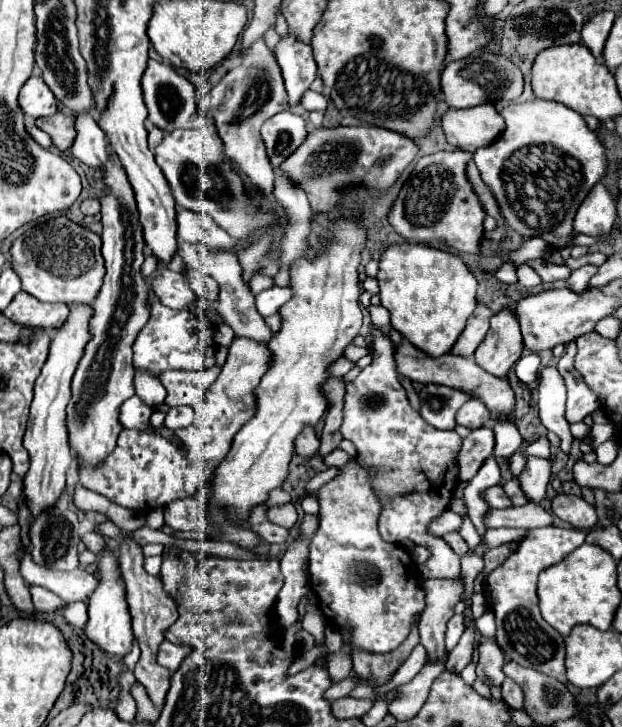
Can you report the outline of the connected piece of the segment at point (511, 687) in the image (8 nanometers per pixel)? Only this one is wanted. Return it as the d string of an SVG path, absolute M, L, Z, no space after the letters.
M509 678L503 680L501 684L503 690L503 700L513 708L513 710L523 710L523 690Z

